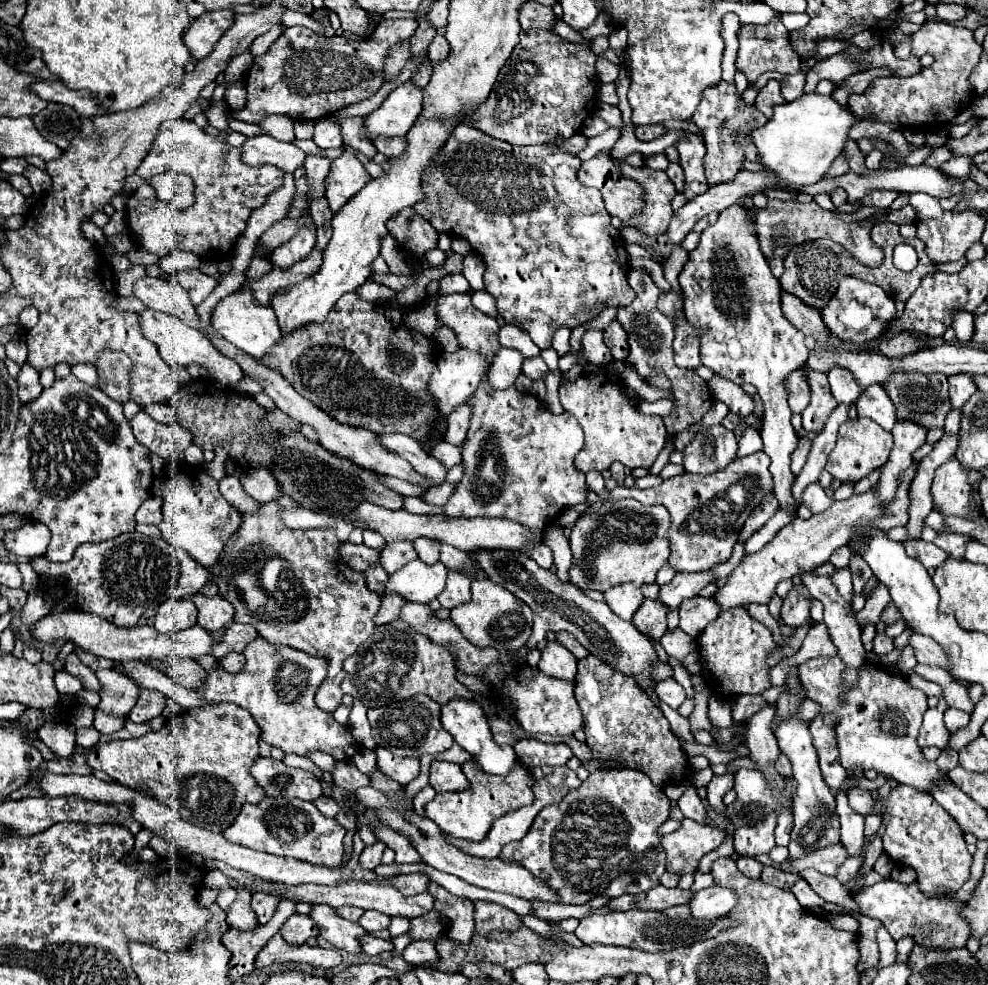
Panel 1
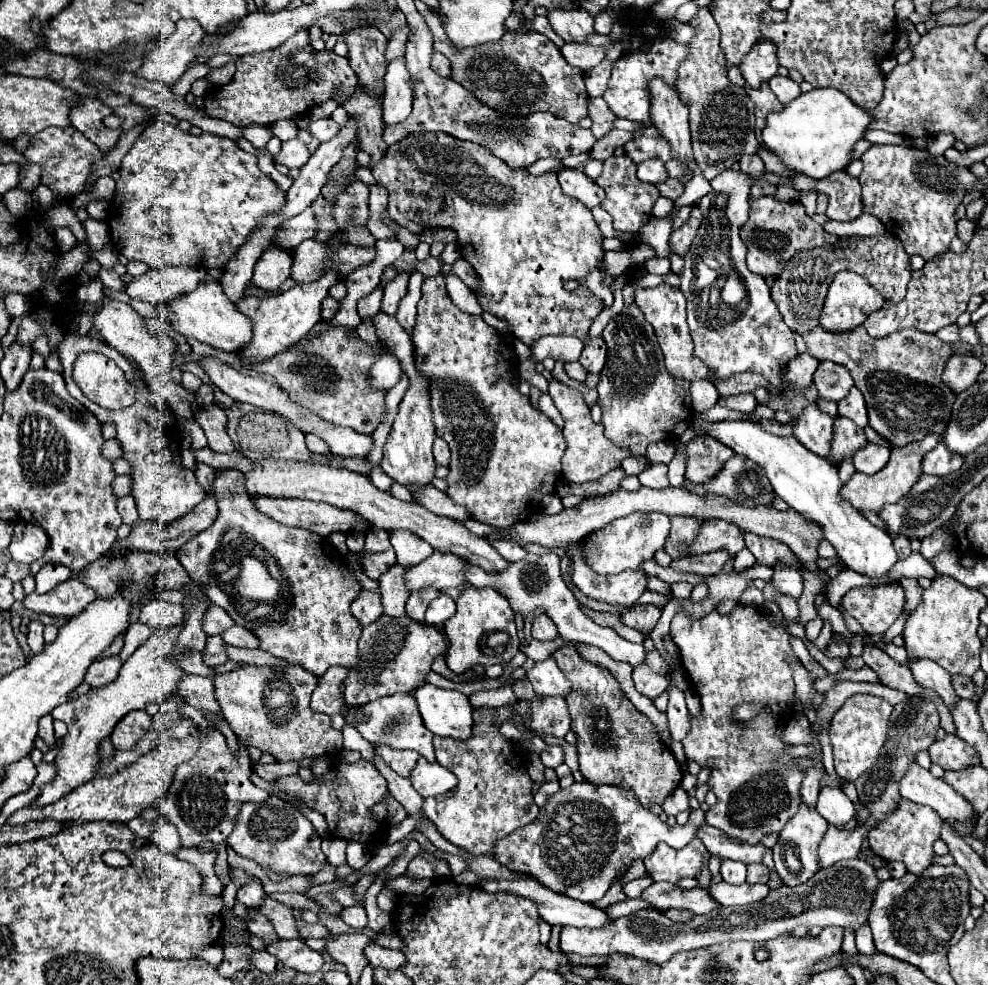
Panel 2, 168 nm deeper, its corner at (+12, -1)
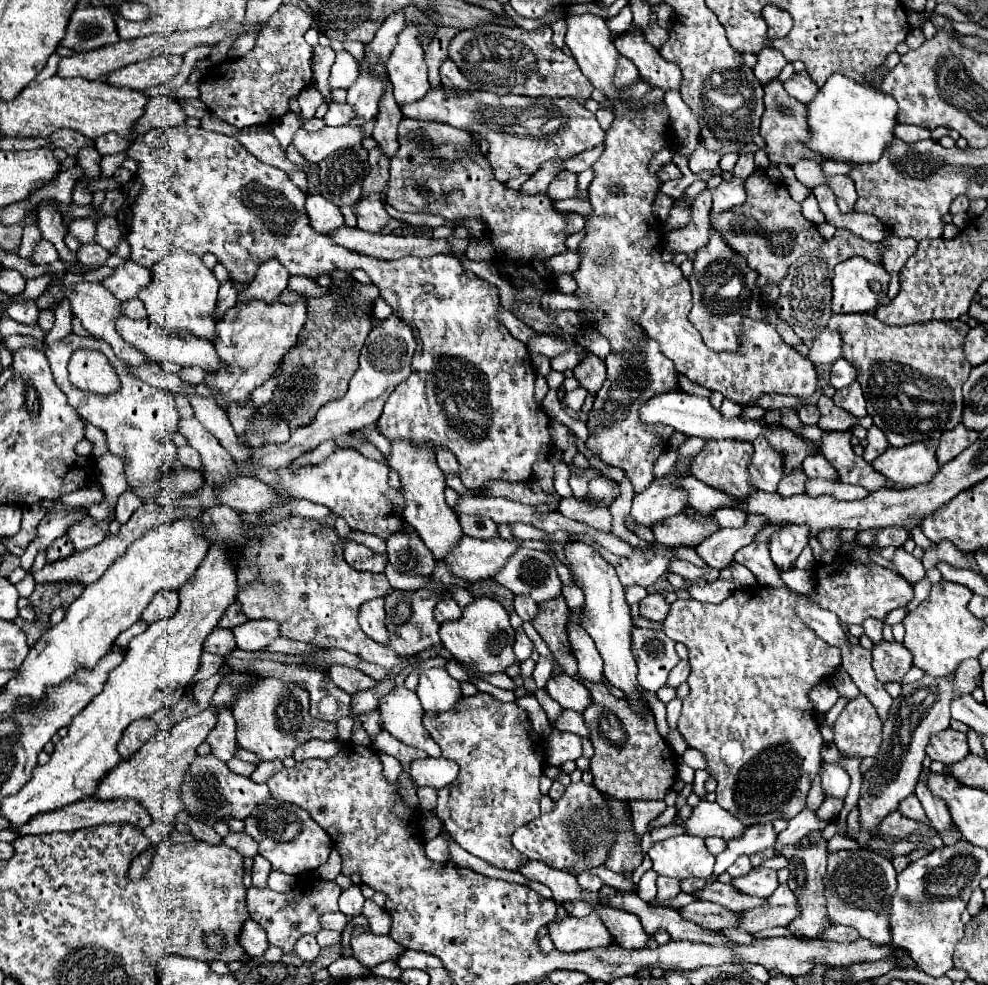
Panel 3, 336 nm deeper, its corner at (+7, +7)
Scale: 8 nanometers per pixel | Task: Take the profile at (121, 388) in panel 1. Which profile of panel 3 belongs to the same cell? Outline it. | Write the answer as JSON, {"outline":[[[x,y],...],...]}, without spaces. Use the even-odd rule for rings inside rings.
{"outline":[[[70,332],[66,338],[62,338],[60,342],[46,348],[46,358],[50,362],[54,382],[68,396],[68,402],[76,408],[76,412],[86,422],[90,422],[106,432],[108,450],[124,460],[128,484],[132,486],[132,490],[138,498],[158,500],[160,496],[166,496],[172,500],[180,500],[184,496],[198,494],[200,486],[204,486],[204,482],[206,482],[202,472],[182,466],[176,458],[176,444],[172,444],[168,440],[170,434],[178,432],[178,420],[180,420],[176,404],[174,404],[174,396],[170,392],[154,388],[138,378],[130,378],[130,364],[122,362],[120,358],[114,358],[114,352],[110,350],[110,346],[96,336],[78,336],[74,332]],[[78,348],[94,348],[94,350],[100,350],[102,354],[106,354],[110,364],[116,368],[116,372],[120,376],[122,388],[110,396],[96,396],[96,394],[78,390],[68,380],[68,370],[66,370],[72,352]],[[164,464],[172,464],[172,470],[164,470]]]}

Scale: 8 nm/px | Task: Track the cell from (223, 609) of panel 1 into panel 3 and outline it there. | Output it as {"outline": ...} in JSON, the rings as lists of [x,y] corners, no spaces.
{"outline":[[[234,602],[234,604],[230,604],[230,606],[226,608],[226,612],[222,614],[218,626],[220,626],[220,628],[234,628],[234,626],[246,622],[246,620],[248,620],[248,618],[244,616],[244,612],[242,612],[242,608],[240,608],[240,602]]]}

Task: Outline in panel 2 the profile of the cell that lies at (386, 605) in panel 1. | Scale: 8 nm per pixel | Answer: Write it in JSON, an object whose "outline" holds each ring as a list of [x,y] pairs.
{"outline":[[[393,564],[381,578],[381,598],[383,598],[383,610],[389,616],[401,616],[405,612],[405,602],[409,598],[409,590],[405,586],[405,572],[409,568],[403,564]]]}

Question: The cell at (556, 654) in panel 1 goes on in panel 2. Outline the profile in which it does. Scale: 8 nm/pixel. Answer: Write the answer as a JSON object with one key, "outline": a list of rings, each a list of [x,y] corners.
{"outline":[[[549,656],[543,662],[537,662],[535,668],[527,674],[529,682],[533,684],[535,694],[539,696],[561,696],[565,698],[571,692],[571,682],[561,674],[557,662]]]}

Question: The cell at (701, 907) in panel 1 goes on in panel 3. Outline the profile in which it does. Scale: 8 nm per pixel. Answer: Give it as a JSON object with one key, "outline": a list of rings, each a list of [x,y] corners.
{"outline":[[[754,868],[750,870],[750,874],[740,876],[740,878],[732,878],[732,886],[736,890],[740,890],[742,894],[748,896],[758,896],[758,898],[768,898],[776,888],[778,888],[778,878],[776,878],[776,870],[768,870],[768,868]]]}

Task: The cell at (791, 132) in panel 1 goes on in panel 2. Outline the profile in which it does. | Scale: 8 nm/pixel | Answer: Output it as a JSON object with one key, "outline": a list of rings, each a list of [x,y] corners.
{"outline":[[[815,88],[789,102],[783,112],[767,116],[763,142],[769,152],[785,162],[785,166],[809,178],[821,180],[833,172],[845,170],[851,164],[853,146],[857,140],[865,138],[871,120],[871,114],[851,102],[851,98],[841,90]]]}

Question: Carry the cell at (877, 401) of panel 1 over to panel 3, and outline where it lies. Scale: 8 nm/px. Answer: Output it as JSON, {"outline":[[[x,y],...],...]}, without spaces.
{"outline":[[[856,380],[850,386],[846,386],[844,390],[836,390],[832,400],[834,400],[836,406],[840,406],[842,410],[850,412],[856,418],[864,418],[866,416],[866,400],[864,400],[862,388],[858,386]]]}

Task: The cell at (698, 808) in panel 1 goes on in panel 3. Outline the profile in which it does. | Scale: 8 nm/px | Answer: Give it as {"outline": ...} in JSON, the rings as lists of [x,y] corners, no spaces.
{"outline":[[[762,824],[762,826],[750,826],[742,832],[742,838],[734,838],[728,842],[726,850],[722,854],[716,856],[716,864],[714,864],[714,874],[720,876],[722,872],[726,872],[726,868],[730,864],[734,864],[734,860],[742,854],[752,856],[756,852],[762,852],[766,848],[774,848],[776,842],[776,832],[772,828],[772,824]]]}

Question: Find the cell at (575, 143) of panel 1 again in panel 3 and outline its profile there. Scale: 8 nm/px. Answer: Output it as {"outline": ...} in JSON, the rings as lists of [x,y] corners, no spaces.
{"outline":[[[438,86],[428,90],[416,104],[406,104],[402,114],[404,118],[434,120],[478,134],[488,146],[488,160],[500,182],[520,174],[534,174],[546,160],[572,158],[604,142],[604,130],[596,116],[572,98],[496,96],[482,90],[464,92]]]}

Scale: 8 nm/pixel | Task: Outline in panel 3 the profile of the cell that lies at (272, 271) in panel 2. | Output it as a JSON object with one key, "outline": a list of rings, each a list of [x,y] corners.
{"outline":[[[276,258],[266,260],[254,280],[250,282],[250,286],[246,290],[240,292],[238,302],[246,302],[246,300],[264,300],[264,302],[274,302],[278,300],[280,292],[286,288],[288,284],[288,270],[286,266],[280,266],[280,262]]]}

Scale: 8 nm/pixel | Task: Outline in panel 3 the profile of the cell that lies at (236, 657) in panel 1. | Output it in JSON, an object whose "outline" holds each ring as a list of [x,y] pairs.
{"outline":[[[216,628],[204,642],[204,650],[210,652],[210,654],[216,654],[216,656],[228,656],[232,650],[236,648],[236,642],[234,642],[234,636],[230,630],[226,628]]]}

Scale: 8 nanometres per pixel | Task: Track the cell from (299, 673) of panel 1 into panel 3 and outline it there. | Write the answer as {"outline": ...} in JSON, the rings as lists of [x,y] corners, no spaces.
{"outline":[[[258,676],[258,682],[254,682],[254,686],[246,686],[246,690],[238,694],[238,702],[232,706],[232,714],[236,718],[238,744],[246,750],[256,752],[262,760],[288,758],[300,744],[312,738],[334,740],[338,736],[336,724],[310,716],[308,690],[294,682],[286,684],[280,678]]]}

